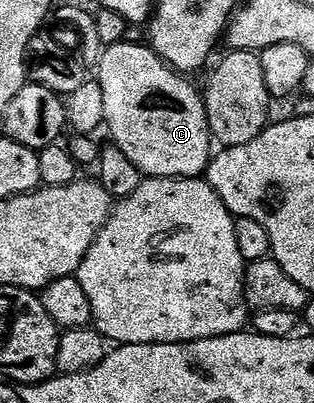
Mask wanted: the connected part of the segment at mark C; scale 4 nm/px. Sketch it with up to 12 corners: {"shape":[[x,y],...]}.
{"shape":[[152,47],[95,66],[112,144],[145,177],[201,177],[202,90]]}

